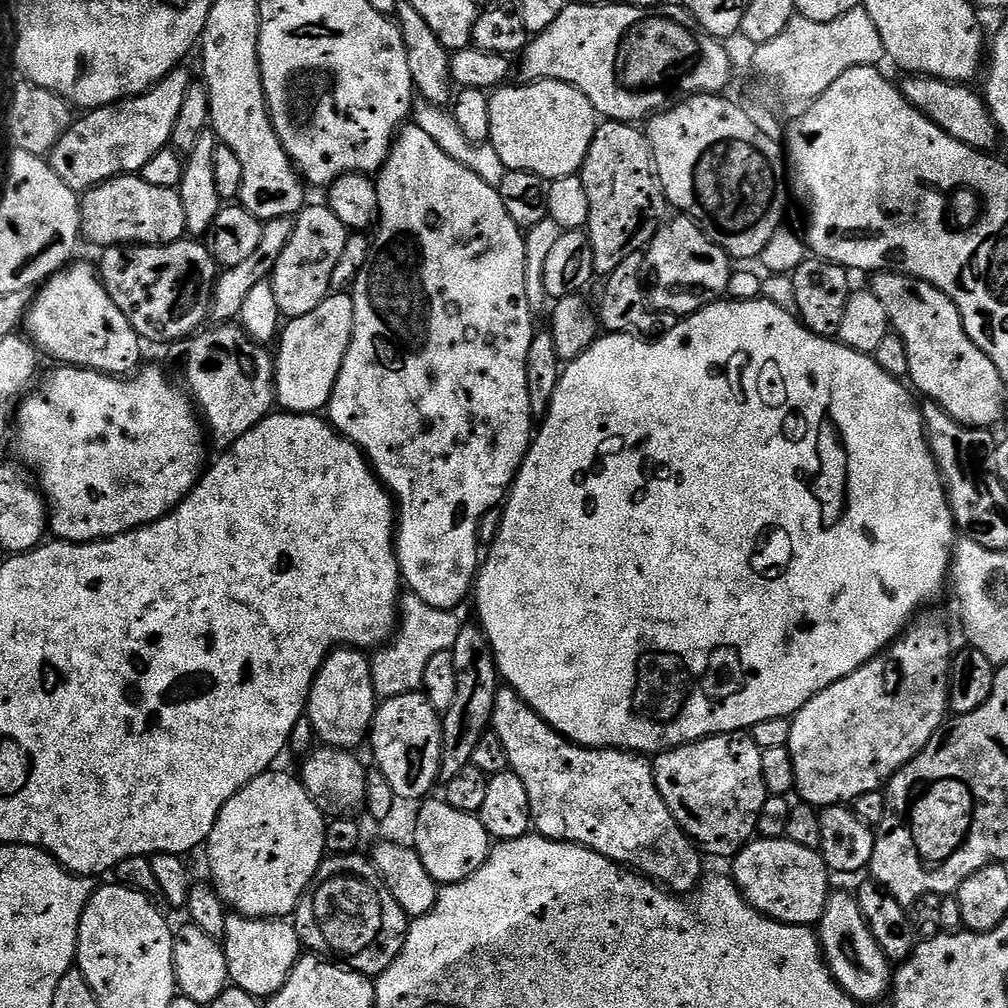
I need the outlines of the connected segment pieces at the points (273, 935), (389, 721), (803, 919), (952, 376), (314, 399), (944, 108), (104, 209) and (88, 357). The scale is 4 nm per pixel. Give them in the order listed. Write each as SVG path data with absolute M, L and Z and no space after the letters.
M239 914L229 915L222 941L226 954L228 979L246 994L267 998L278 994L290 978L294 966L300 961L302 945L295 923L284 918L253 920Z
M423 691L402 694L383 701L372 719L370 745L375 767L386 774L386 782L401 801L420 802L440 780L440 756L443 753L442 716L430 706Z
M756 838L736 853L731 864L730 875L736 887L763 916L783 924L819 925L828 905L830 873L817 849L798 846L798 842L787 838Z
M877 272L871 280L870 290L876 295L878 302L882 302L889 325L902 338L902 342L906 342L906 354L910 354L908 376L916 383L915 391L925 392L931 403L941 404L959 424L966 424L969 428L991 429L991 424L998 423L1004 412L1006 380L994 366L992 359L966 334L964 323L952 299L925 280L915 280L913 276L905 276L899 272Z
M329 294L310 314L302 314L298 318L288 320L283 325L278 337L280 349L275 349L276 361L276 404L283 411L297 412L300 416L311 416L325 411L334 394L334 386L338 382L338 374L342 370L342 362L346 358L346 350L350 350L352 331L354 330L354 302L348 294Z
M909 75L905 84L902 84L904 97L930 122L934 122L950 138L958 138L966 146L976 149L977 152L995 153L996 144L1001 143L1000 132L992 121L992 114L979 91L976 92L968 84L949 84L946 80L935 80L932 76Z
M143 175L116 176L105 184L83 193L80 201L80 231L85 241L100 244L101 249L117 246L143 246L145 244L172 244L186 236L186 213L182 210L182 198L175 188L150 186Z
M76 263L65 264L39 285L28 308L28 315L24 317L23 327L28 328L27 339L45 357L53 356L60 360L56 362L61 365L89 368L107 376L131 377L142 364L140 335L134 326L130 326L126 314L122 314L122 310L118 310L114 300L106 294L97 265Z

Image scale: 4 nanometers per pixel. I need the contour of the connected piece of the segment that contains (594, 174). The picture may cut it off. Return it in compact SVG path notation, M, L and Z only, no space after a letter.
M619 120L601 123L590 142L584 167L578 173L590 197L586 235L592 243L594 273L600 278L618 270L630 254L643 253L670 212L660 181L656 179L647 135L636 128L639 127L635 123L621 124Z

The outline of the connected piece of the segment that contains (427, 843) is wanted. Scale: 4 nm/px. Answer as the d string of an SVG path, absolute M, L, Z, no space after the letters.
M443 798L432 799L425 799L419 805L414 847L422 858L422 866L430 870L437 885L457 884L470 878L470 874L484 865L490 851L490 837L479 815L462 814L462 810L454 810L454 806L450 806Z

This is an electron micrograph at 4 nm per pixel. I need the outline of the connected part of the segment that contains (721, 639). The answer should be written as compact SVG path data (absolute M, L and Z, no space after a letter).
M721 298L714 304L707 304L681 319L661 340L647 344L636 340L632 334L601 335L582 355L571 361L561 371L558 390L550 402L548 412L538 424L532 444L520 467L520 473L512 483L503 505L504 517L500 520L500 529L492 540L492 549L487 549L476 573L474 600L476 612L480 615L478 624L483 629L499 672L499 679L512 688L529 704L539 716L558 734L567 740L579 744L582 748L618 748L621 752L637 754L659 754L683 744L693 744L695 740L704 740L708 736L720 736L724 732L744 732L758 722L770 718L789 718L796 715L822 690L834 682L854 674L863 664L868 664L879 656L889 644L893 643L907 629L910 621L927 606L931 600L940 596L944 588L944 579L949 579L954 564L954 549L958 539L956 519L952 517L952 508L948 505L948 491L944 489L944 479L940 477L940 468L932 457L928 445L928 435L924 433L924 414L921 405L916 405L917 397L907 392L901 381L895 380L869 353L855 352L835 339L819 336L811 332L793 313L778 307L774 302L763 298L756 300L728 300Z

